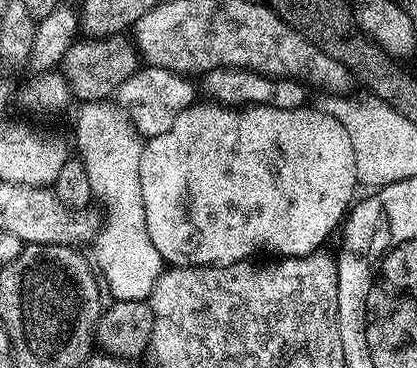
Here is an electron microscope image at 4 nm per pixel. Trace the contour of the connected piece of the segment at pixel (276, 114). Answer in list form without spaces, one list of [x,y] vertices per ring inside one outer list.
[[[196,102],[191,107],[181,110],[173,121],[173,126],[165,130],[165,134],[150,137],[141,150],[141,198],[145,201],[145,226],[157,254],[171,266],[176,268],[209,268],[225,264],[241,264],[252,258],[259,258],[264,252],[267,258],[286,258],[288,256],[307,256],[310,252],[318,252],[331,236],[331,231],[344,223],[349,212],[349,205],[356,199],[355,188],[359,184],[357,178],[357,162],[353,162],[353,146],[349,143],[349,133],[345,126],[333,118],[330,111],[318,112],[312,106],[281,110],[264,104],[250,106],[228,106],[214,102]]]

